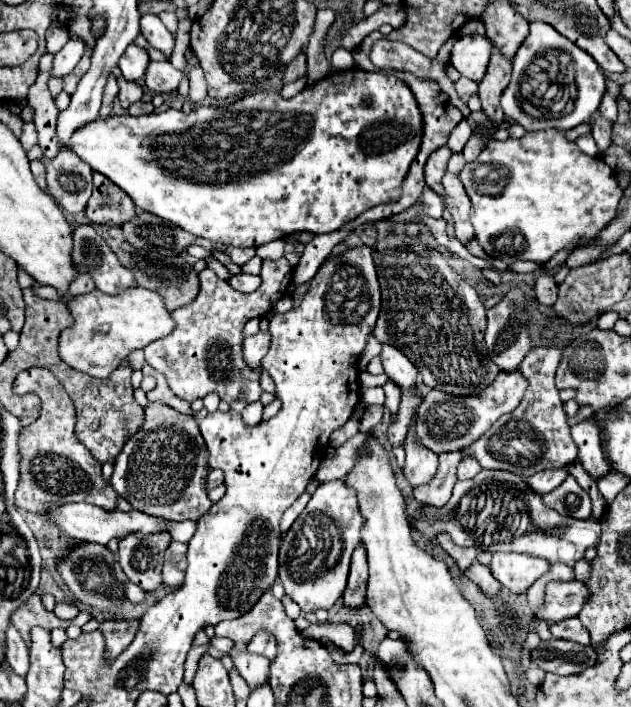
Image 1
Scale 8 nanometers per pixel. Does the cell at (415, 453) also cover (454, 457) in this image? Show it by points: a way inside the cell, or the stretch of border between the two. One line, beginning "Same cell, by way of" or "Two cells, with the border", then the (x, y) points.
Two cells, with the border (414, 487), (421, 486), (427, 484), (428, 482), (431, 482), (431, 479), (436, 475), (439, 466), (438, 455)

